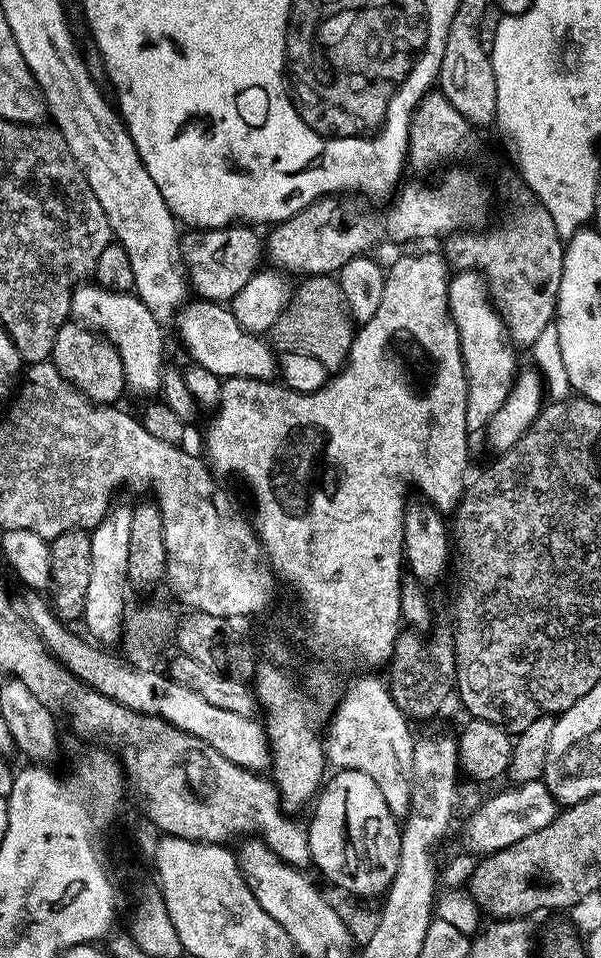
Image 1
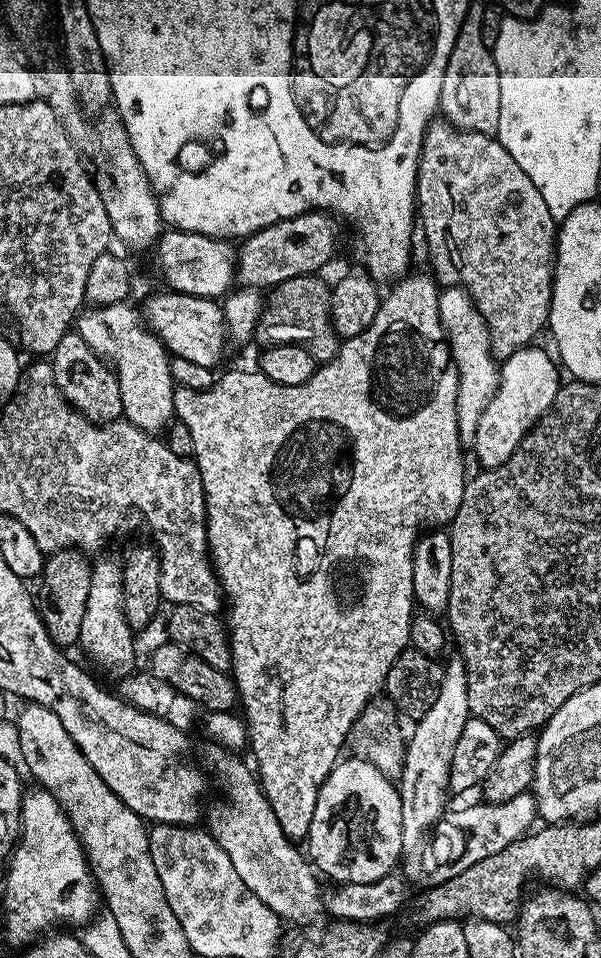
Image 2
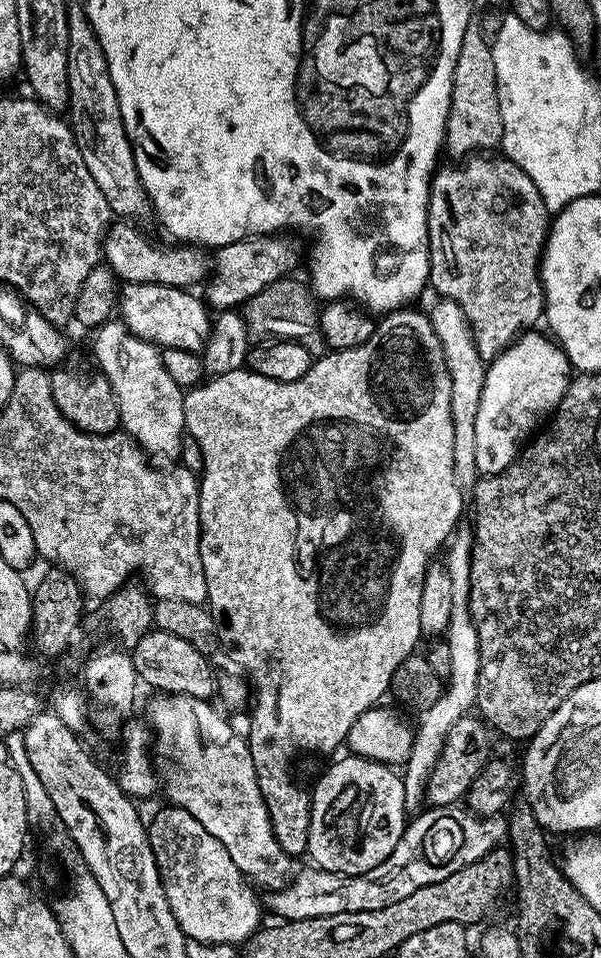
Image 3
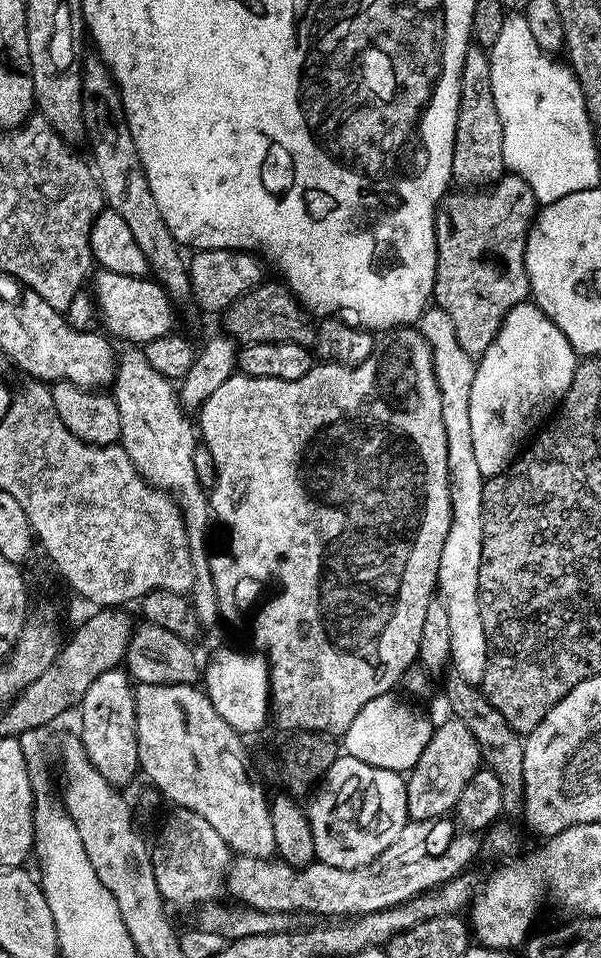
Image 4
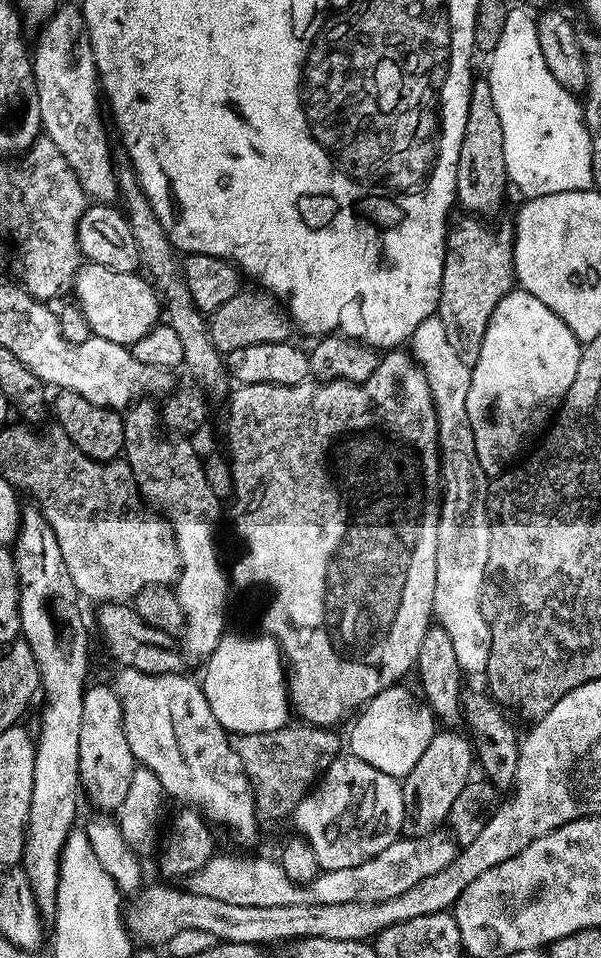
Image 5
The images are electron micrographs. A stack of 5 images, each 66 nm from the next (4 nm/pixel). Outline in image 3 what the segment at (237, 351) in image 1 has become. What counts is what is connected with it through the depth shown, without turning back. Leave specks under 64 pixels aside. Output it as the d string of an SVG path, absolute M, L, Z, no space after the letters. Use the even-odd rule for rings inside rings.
M124 284L118 292L118 316L135 336L161 350L177 348L199 353L212 331L212 320L207 303L196 294L165 284Z

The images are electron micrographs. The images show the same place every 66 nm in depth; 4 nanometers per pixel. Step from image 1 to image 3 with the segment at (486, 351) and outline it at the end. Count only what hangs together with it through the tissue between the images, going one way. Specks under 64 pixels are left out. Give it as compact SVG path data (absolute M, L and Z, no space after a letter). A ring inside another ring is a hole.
M443 298L435 301L437 304L430 308L432 317L432 325L434 326L434 334L438 334L438 342L442 342L442 350L446 358L446 366L450 374L450 382L452 383L452 417L454 418L454 470L456 478L461 485L475 485L478 479L476 471L476 459L474 458L474 422L478 419L478 402L482 398L482 386L484 385L484 374L486 371L486 362L480 357L480 347L476 344L475 335L468 323L468 319L464 316L460 304L453 300Z

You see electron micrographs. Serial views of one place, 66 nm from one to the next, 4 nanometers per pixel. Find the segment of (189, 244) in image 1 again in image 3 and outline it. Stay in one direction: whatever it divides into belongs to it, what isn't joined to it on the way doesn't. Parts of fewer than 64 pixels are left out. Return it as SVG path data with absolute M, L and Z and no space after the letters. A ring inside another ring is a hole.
M116 222L104 233L102 260L115 273L117 281L124 284L165 284L189 290L195 289L195 284L205 283L210 272L210 260L204 257L203 247L155 248L136 228L139 227L128 222Z

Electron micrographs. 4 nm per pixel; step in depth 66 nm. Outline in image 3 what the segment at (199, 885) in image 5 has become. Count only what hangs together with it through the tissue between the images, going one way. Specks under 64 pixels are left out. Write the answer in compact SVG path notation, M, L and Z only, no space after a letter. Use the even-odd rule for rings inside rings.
M432 806L421 811L404 826L404 837L394 846L390 858L374 870L357 876L327 872L325 868L307 866L295 873L288 887L271 893L266 904L277 912L281 921L322 918L343 912L382 910L401 898L414 894L430 882L442 882L450 874L458 874L462 866L478 862L490 850L501 847L508 835L508 821L503 815L479 817L460 806Z

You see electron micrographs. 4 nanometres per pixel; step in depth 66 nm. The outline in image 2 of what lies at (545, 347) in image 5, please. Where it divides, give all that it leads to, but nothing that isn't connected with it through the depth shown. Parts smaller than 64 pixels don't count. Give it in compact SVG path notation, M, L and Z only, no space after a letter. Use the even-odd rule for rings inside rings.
M529 346L510 354L510 358L499 365L500 385L482 414L476 431L476 460L481 469L502 466L518 450L522 438L549 411L562 387L561 369L537 346Z

